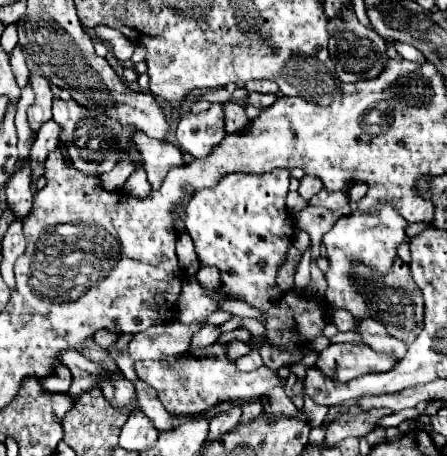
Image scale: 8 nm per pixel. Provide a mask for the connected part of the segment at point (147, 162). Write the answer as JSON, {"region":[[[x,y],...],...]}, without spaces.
{"region":[[[137,130],[133,134],[133,146],[137,148],[137,152],[143,158],[143,166],[147,170],[147,178],[149,178],[153,188],[161,186],[163,178],[167,176],[167,172],[173,166],[181,166],[183,164],[183,154],[175,144],[171,144],[167,140],[149,138],[141,130]]]}

